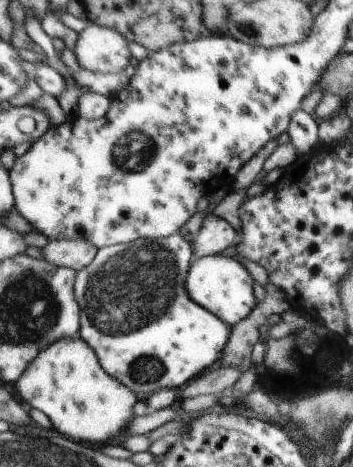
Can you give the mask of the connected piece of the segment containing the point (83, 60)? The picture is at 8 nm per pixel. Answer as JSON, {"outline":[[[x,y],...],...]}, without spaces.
{"outline":[[[93,23],[86,26],[80,33],[76,47],[77,62],[81,69],[100,73],[120,73],[126,66],[135,64],[130,48],[130,40],[118,30],[102,27]]]}

